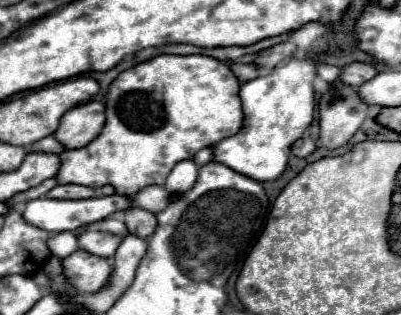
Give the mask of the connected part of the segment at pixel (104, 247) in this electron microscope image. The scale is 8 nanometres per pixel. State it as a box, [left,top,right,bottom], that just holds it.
[78,231,122,257]

